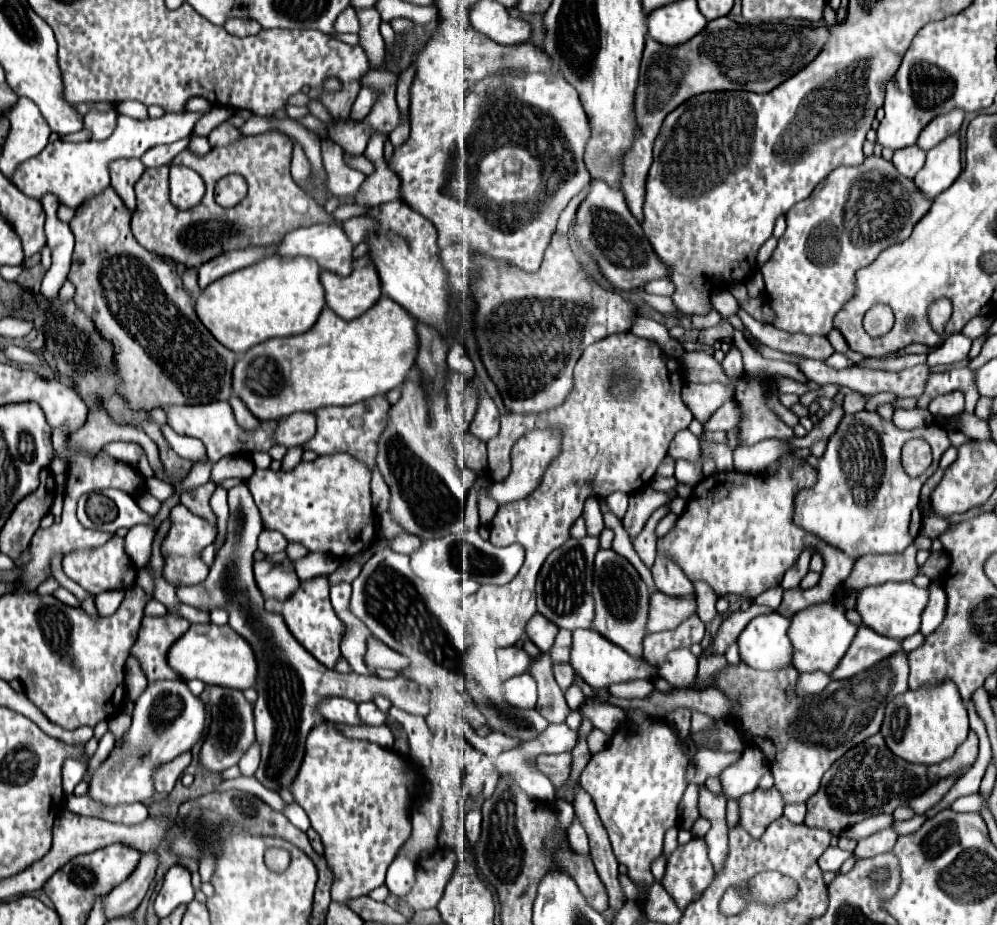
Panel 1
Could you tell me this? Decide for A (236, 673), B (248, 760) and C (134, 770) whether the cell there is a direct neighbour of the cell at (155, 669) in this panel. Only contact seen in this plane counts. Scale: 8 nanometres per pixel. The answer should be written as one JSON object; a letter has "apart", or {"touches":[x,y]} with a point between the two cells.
{"A":{"touches":[169,648]},"B":"apart","C":{"touches":[163,679]}}

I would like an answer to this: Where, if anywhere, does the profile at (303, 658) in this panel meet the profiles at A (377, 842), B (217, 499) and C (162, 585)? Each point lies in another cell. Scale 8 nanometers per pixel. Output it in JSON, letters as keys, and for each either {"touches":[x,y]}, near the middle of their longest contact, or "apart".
{"A":{"touches":[303,754]},"B":{"touches":[227,520]},"C":{"touches":[176,596]}}

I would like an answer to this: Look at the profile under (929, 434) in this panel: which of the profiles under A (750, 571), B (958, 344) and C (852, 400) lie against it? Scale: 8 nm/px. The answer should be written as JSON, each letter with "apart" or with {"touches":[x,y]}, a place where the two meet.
{"A":{"touches":[794,509]},"B":"apart","C":{"touches":[854,413]}}

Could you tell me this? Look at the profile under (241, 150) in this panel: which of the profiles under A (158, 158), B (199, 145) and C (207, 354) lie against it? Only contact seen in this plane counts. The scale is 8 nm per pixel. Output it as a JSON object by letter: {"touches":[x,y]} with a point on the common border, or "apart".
{"A":{"touches":[170,162]},"B":{"touches":[197,154]},"C":{"touches":[153,251]}}

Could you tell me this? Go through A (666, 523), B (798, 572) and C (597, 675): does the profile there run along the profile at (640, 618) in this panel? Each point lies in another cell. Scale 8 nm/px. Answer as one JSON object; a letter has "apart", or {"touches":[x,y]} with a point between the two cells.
{"A":"apart","B":"apart","C":{"touches":[616,644]}}

